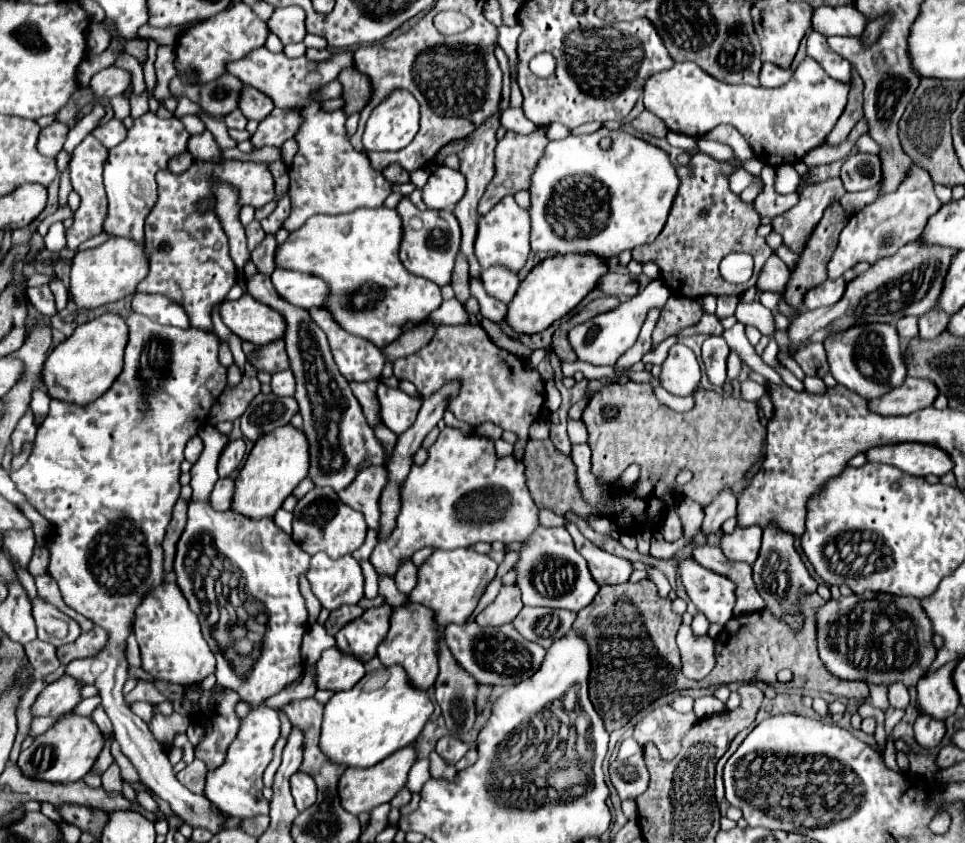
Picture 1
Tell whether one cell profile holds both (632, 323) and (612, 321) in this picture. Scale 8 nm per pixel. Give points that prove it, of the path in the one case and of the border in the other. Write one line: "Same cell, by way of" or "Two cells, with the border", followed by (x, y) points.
Same cell, by way of (622, 323)

